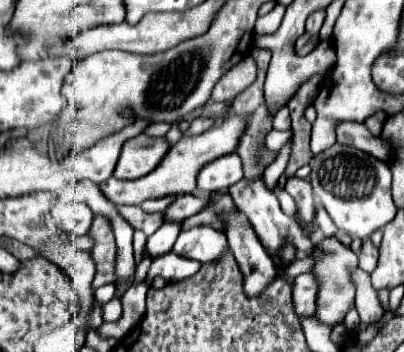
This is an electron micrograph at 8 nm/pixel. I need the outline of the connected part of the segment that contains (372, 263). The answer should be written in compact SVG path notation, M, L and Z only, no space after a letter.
M364 240L364 242L362 242L360 254L358 254L358 262L360 262L360 268L362 268L364 272L372 272L372 270L376 268L378 248L376 248L370 240Z

